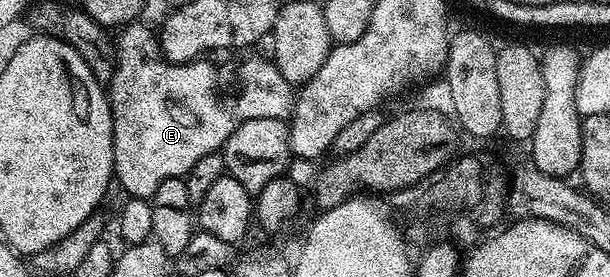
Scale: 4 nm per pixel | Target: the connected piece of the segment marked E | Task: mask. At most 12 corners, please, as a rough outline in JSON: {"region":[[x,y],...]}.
{"region":[[122,27],[113,176],[150,199],[245,120],[290,119],[270,57],[168,62]]}

